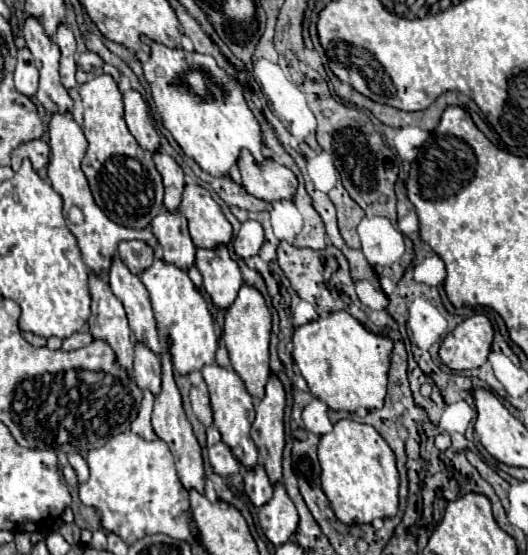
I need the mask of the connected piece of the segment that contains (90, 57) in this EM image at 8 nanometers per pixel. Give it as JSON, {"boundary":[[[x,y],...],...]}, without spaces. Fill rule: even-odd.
{"boundary":[[[84,52],[84,54],[80,54],[78,56],[78,68],[82,68],[86,74],[90,74],[90,72],[94,72],[94,70],[98,70],[104,62],[102,62],[102,58],[98,56],[98,54],[94,54],[94,52]]]}

